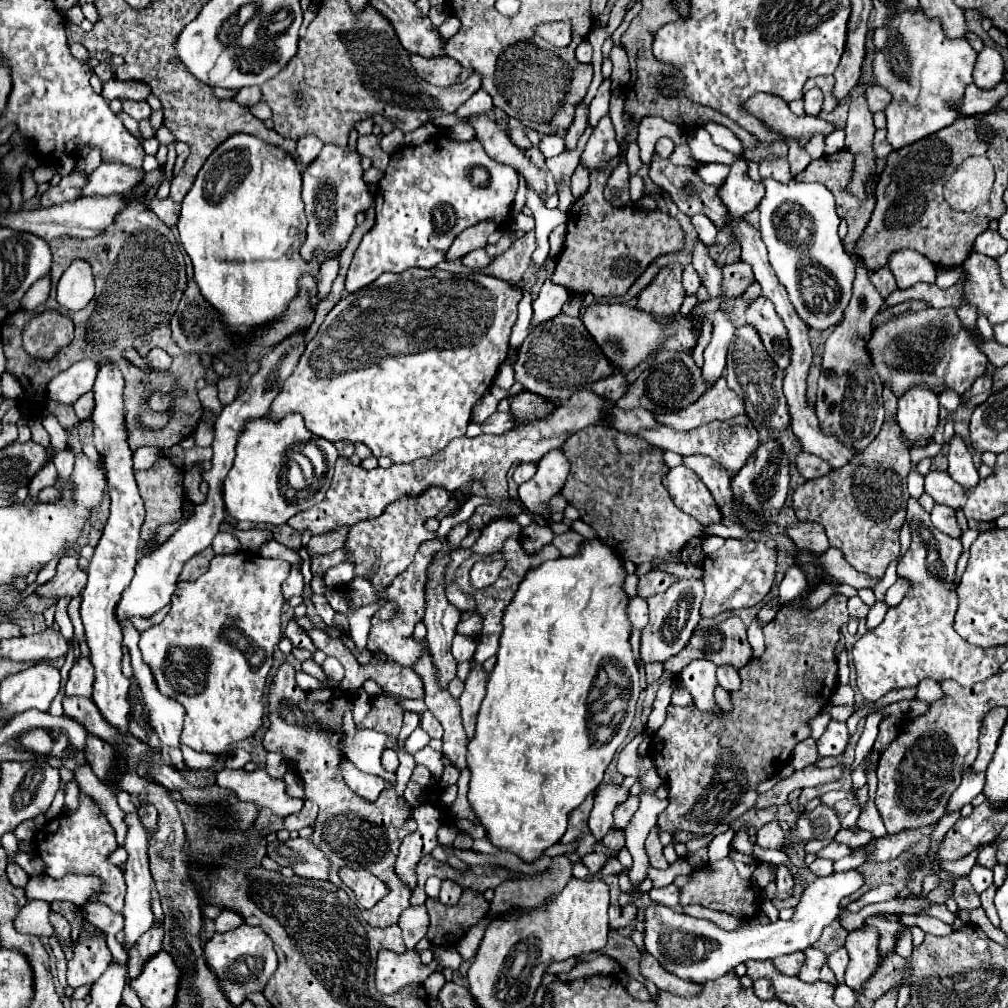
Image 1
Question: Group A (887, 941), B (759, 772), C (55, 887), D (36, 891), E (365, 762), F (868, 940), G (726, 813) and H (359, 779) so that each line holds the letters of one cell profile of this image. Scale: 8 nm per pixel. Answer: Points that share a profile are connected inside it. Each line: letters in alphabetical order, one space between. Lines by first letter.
A
B G
C D
E
F
H

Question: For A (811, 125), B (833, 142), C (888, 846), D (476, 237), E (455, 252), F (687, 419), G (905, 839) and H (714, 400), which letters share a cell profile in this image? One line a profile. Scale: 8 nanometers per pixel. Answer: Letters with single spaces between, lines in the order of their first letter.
A
B
C G
D E
F H

